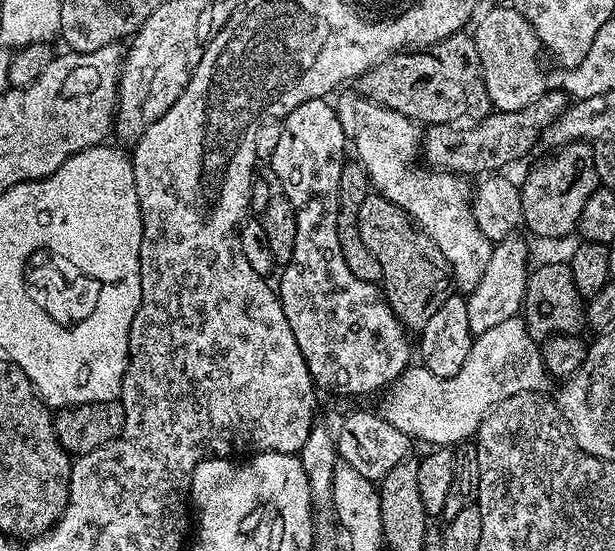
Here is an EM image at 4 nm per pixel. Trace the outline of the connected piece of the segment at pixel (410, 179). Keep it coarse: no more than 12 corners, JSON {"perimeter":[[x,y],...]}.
{"perimeter":[[358,94],[337,100],[370,187],[401,206],[470,294],[493,247],[472,185],[418,168],[421,128]]}

